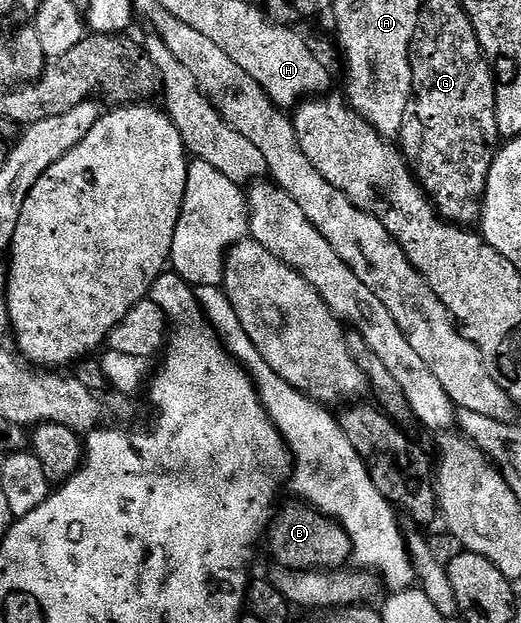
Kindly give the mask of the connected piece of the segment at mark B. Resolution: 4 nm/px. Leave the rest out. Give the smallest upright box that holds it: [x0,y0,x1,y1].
[269,501,352,568]

